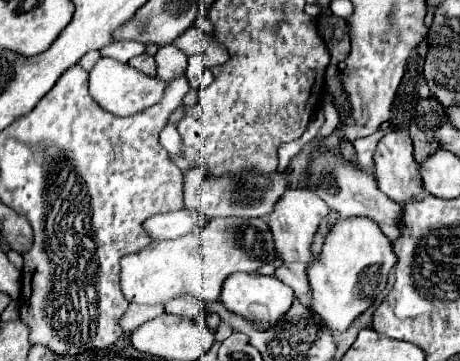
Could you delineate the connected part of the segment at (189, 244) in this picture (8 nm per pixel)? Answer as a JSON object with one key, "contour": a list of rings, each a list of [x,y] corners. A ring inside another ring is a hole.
{"contour":[[[212,218],[206,220],[204,228],[194,228],[190,234],[184,234],[174,240],[162,240],[146,246],[144,250],[122,258],[120,288],[128,302],[136,304],[166,304],[170,298],[194,296],[200,302],[216,302],[220,298],[222,284],[226,276],[234,272],[256,272],[264,262],[274,262],[276,248],[268,224],[262,218]]]}

